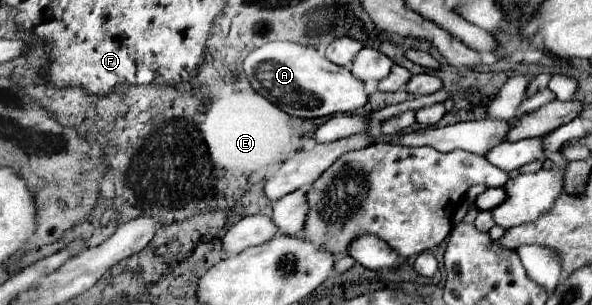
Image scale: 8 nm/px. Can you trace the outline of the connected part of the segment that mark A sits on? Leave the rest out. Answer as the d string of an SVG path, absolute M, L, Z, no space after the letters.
M273 41L253 49L243 61L251 87L293 117L315 119L335 113L353 113L367 103L363 83L349 69L325 59L317 49L289 41Z

